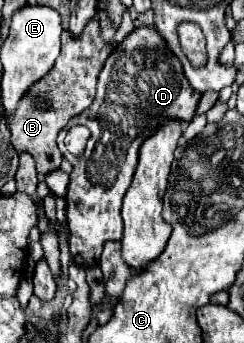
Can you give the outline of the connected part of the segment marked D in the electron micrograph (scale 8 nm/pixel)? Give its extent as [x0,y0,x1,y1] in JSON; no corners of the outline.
[58,26,202,262]

